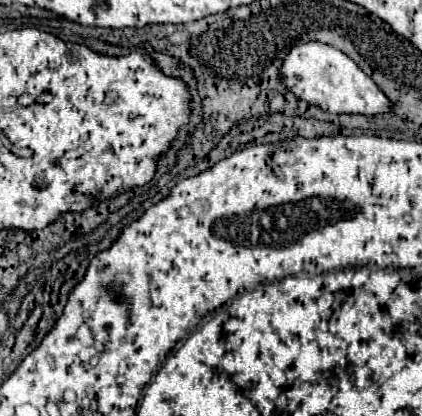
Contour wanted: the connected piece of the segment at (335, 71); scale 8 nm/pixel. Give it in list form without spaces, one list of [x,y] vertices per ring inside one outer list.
[[[320,41],[294,45],[290,53],[284,57],[278,73],[284,87],[292,91],[298,99],[314,107],[320,107],[322,111],[328,111],[328,113],[376,115],[390,109],[388,97],[380,93],[376,83],[346,53]]]

